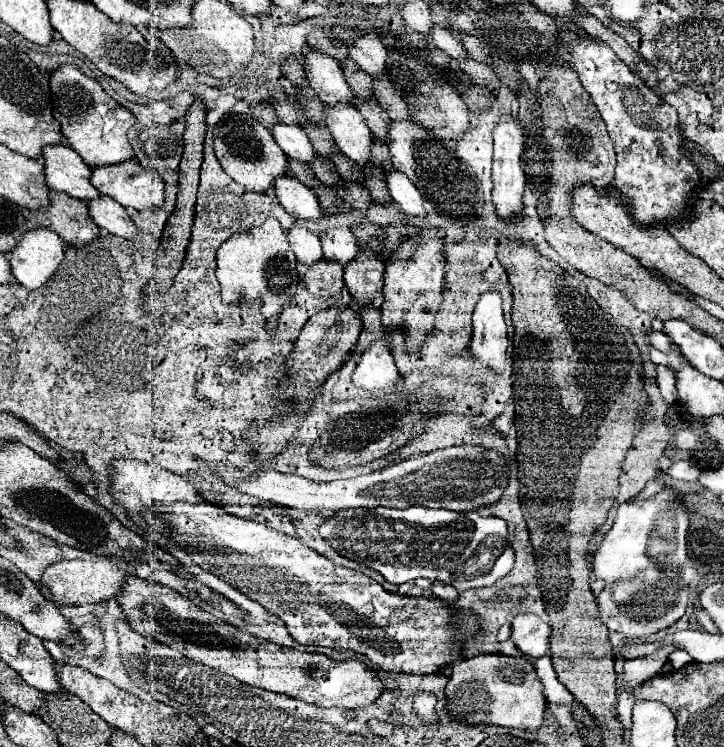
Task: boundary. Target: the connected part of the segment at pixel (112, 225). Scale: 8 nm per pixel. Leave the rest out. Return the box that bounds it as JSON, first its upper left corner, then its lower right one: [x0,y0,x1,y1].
[88,196,136,238]

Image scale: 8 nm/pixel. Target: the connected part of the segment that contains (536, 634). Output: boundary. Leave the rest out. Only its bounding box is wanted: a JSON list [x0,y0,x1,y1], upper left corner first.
[512,614,550,658]

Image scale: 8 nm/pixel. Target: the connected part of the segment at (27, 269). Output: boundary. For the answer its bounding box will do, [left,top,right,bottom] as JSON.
[8,228,64,290]

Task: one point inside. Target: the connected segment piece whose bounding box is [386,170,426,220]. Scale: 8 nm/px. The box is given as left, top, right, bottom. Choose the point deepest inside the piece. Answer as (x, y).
(404, 193)

